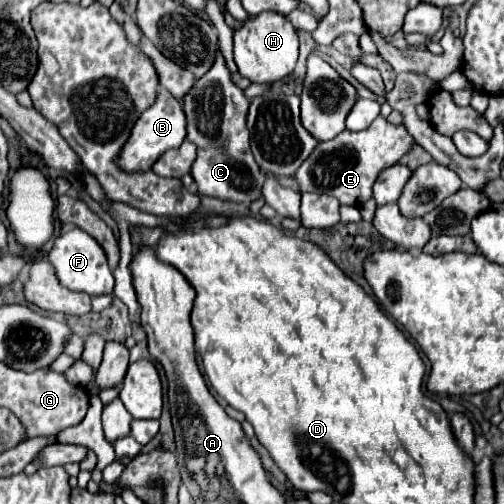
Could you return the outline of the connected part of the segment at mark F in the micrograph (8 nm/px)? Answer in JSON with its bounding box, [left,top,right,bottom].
[48,228,114,296]

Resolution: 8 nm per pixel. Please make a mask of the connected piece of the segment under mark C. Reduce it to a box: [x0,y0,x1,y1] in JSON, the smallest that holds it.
[184,54,264,202]

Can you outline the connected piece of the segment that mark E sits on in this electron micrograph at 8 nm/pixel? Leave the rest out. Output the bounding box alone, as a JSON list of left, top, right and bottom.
[292,116,414,206]

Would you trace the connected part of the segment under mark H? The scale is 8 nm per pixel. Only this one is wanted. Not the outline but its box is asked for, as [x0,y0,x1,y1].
[234,12,298,84]

